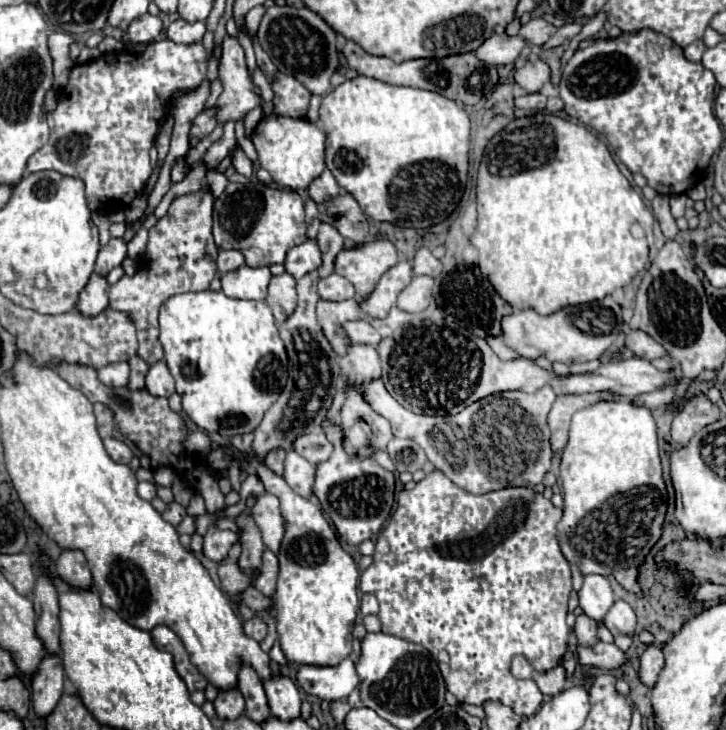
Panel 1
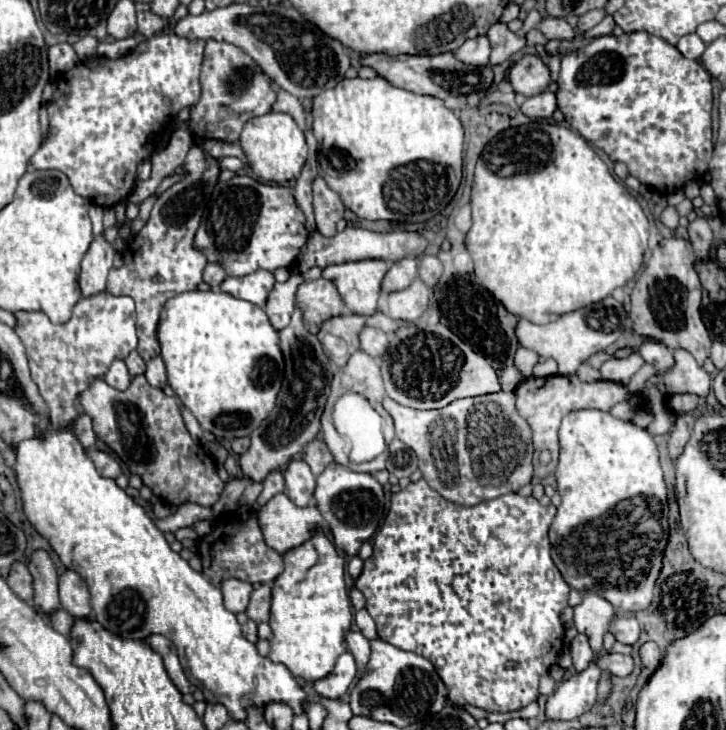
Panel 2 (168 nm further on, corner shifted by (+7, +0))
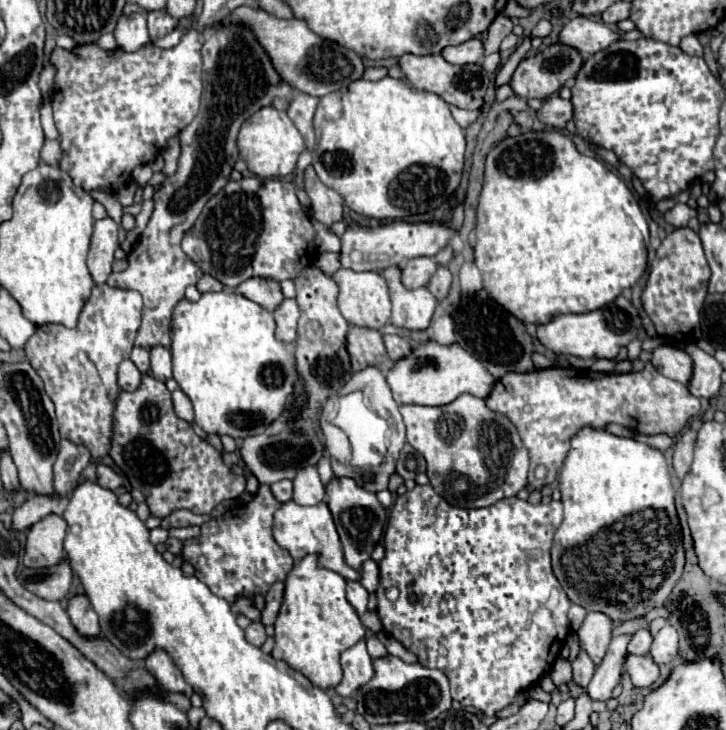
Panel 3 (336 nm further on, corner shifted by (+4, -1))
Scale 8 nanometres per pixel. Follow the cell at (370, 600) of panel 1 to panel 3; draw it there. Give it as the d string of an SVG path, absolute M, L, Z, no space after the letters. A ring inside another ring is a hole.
M348 581L346 583L346 599L350 601L350 605L362 615L368 607L368 591L364 589L362 583L358 581Z

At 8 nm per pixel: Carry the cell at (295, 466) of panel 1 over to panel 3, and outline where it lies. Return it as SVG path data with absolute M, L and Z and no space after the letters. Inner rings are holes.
M316 467L300 469L294 479L294 501L298 505L316 505L324 499L326 489L318 477Z

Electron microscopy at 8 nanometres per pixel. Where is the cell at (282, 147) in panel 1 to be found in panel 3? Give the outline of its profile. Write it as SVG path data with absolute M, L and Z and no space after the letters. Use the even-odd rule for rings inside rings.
M262 107L252 117L244 121L238 133L238 149L240 157L246 161L248 169L258 177L286 177L294 171L298 155L306 149L304 137L290 121L286 111L278 111L274 107Z

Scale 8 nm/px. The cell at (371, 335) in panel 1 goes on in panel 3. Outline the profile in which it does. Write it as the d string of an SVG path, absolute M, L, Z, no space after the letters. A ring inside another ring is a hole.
M384 335L384 343L386 343L388 355L392 361L400 361L400 359L408 357L412 351L412 345L398 335Z

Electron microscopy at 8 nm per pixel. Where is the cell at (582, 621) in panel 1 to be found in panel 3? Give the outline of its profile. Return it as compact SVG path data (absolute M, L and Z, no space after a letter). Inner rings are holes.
M580 651L578 657L576 657L576 661L572 663L572 681L574 681L578 687L586 689L588 683L590 683L590 679L592 679L592 675L594 675L594 663L592 663L592 659L588 657L588 653Z

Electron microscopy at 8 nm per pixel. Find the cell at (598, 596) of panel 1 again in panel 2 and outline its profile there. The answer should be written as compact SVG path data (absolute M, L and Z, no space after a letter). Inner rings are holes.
M583 590L583 600L575 606L575 628L589 636L589 644L595 654L603 650L603 634L607 632L613 614L609 600L593 590Z

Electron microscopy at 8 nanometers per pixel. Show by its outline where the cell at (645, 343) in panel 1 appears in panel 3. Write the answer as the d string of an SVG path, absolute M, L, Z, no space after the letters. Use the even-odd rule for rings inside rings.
M660 345L652 351L652 365L656 365L656 369L680 383L688 383L692 379L692 357L680 349L680 347L672 347L672 345Z

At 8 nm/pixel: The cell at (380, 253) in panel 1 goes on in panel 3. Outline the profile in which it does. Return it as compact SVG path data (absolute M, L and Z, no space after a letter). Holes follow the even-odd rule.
M338 269L332 279L340 287L338 295L338 309L342 317L350 325L368 327L368 329L382 329L390 319L390 297L388 297L388 285L376 271L364 271L364 273L352 273L350 269Z

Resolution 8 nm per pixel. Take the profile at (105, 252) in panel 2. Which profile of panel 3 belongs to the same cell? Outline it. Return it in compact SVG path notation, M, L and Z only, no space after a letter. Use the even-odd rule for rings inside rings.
M110 217L98 219L94 223L92 245L88 253L88 269L96 283L106 283L116 249L118 249L118 223Z

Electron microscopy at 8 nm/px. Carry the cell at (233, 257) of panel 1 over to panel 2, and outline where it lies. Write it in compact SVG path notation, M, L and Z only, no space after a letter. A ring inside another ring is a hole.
M219 262L207 264L207 268L205 268L205 272L203 272L203 280L205 280L207 284L211 284L211 286L217 288L225 278L227 278L227 272L225 272L225 268L223 268Z

